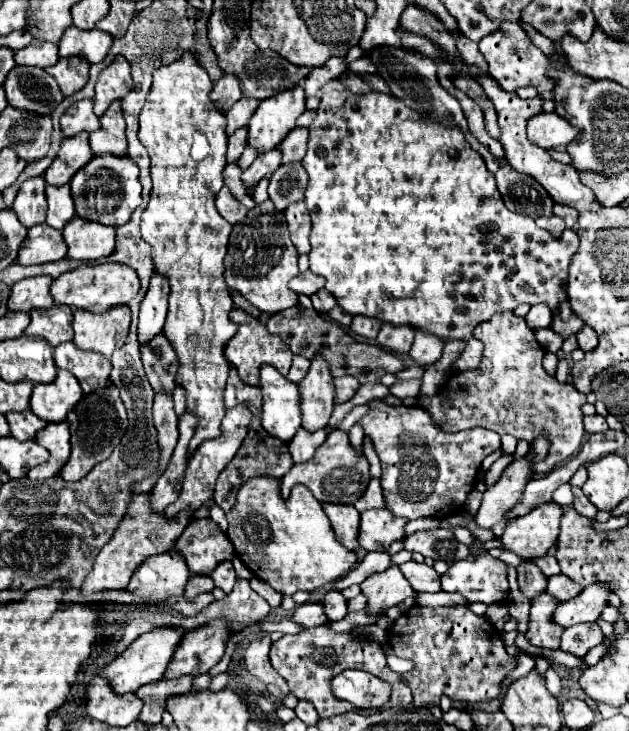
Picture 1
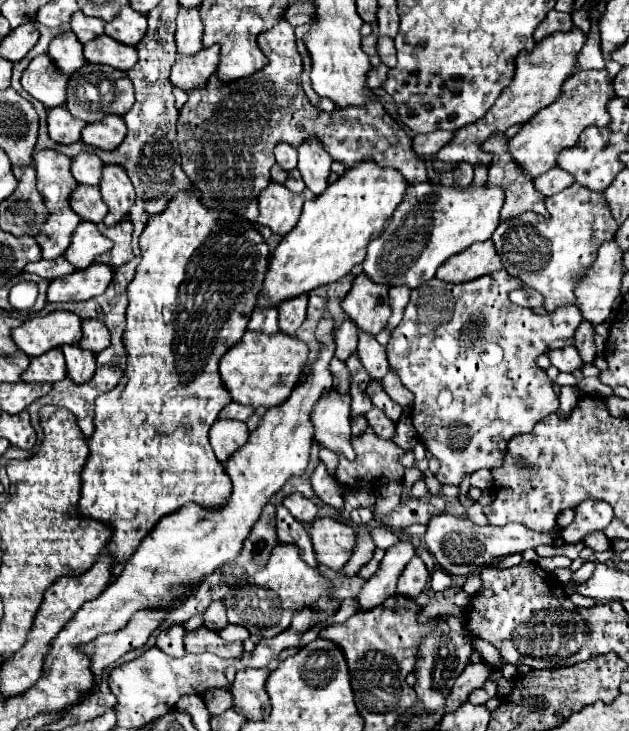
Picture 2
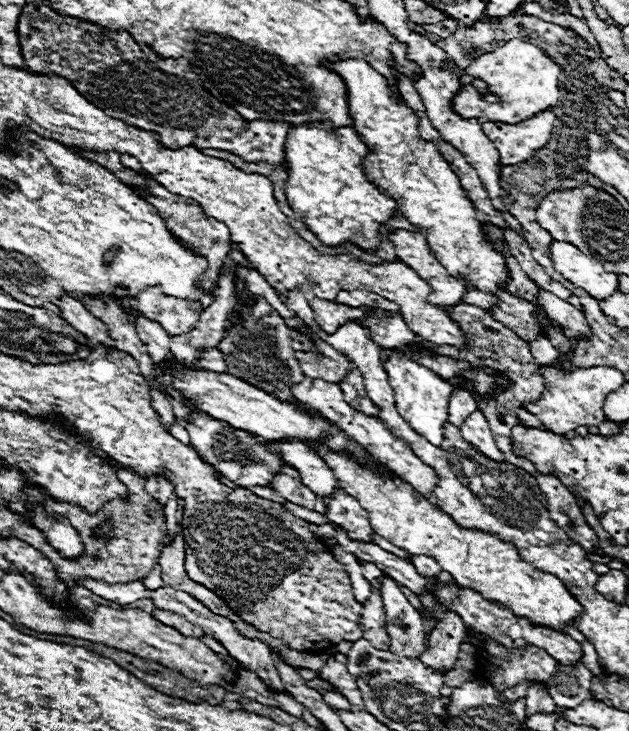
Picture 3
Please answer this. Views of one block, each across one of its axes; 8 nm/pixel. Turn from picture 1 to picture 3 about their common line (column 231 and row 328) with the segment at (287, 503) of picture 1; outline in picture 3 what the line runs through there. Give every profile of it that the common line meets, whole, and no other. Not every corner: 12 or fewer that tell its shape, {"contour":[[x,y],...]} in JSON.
{"contour":[[366,60],[348,82],[368,180],[450,274],[494,292],[526,342],[534,306],[502,292],[504,260],[416,114]]}

